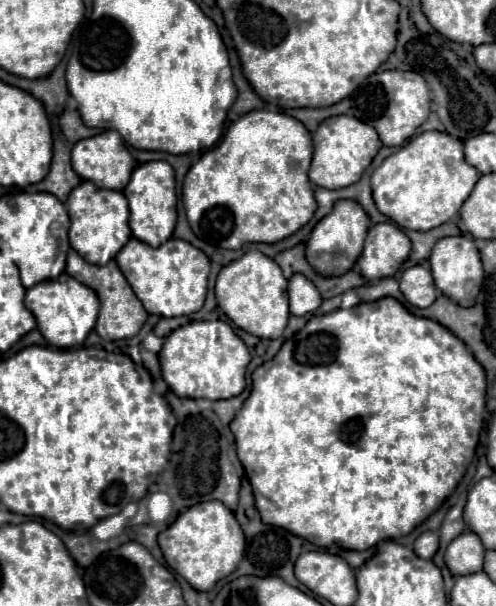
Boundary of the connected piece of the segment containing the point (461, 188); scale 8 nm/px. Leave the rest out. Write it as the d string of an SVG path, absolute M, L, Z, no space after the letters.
M425 131L411 139L407 145L403 145L397 153L389 155L371 175L371 189L373 189L373 199L377 203L377 209L393 219L397 225L405 229L415 229L415 231L429 231L433 227L443 225L449 221L463 205L463 201L469 197L471 189L475 187L479 179L479 173L475 167L467 165L463 159L463 143L457 139L451 139L447 133L439 131Z

